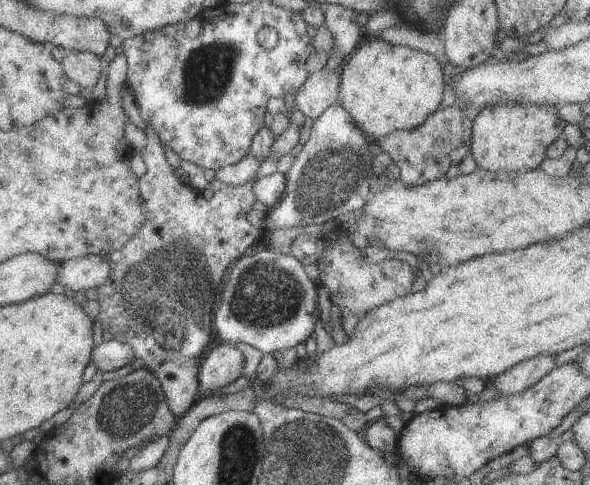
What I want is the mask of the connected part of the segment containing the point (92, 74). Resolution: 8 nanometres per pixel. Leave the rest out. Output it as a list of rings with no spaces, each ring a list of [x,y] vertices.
[[[70,50],[61,63],[67,78],[90,90],[97,85],[104,71],[101,68],[101,59],[93,52]]]

